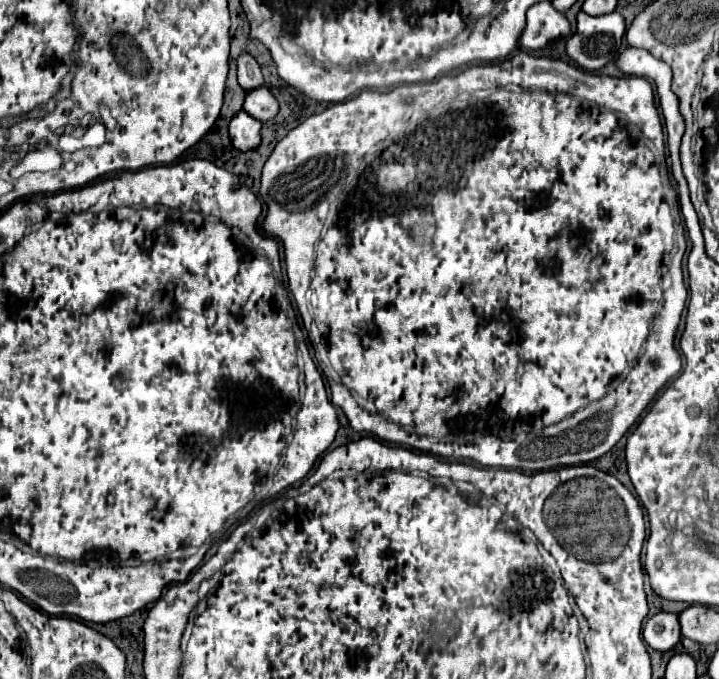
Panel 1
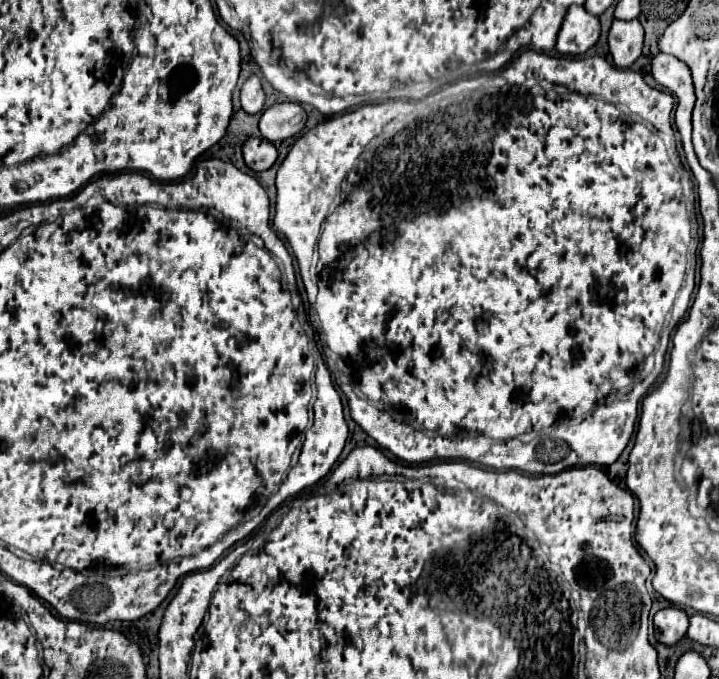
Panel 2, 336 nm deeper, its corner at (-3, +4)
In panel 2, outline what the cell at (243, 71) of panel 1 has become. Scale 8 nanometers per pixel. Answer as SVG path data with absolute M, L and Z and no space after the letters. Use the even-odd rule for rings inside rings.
M250 75L242 89L240 89L240 101L242 101L242 109L246 113L260 113L264 107L264 91L260 85L260 79L256 75Z

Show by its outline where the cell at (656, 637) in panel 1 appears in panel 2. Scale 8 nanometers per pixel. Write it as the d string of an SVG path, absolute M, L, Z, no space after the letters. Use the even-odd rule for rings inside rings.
M678 607L660 609L654 615L656 639L664 645L676 645L688 631L688 615Z

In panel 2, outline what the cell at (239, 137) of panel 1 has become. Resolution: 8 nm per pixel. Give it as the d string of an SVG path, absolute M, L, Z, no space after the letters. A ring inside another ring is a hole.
M248 137L242 145L242 155L246 165L254 171L270 169L278 157L276 147L262 137Z

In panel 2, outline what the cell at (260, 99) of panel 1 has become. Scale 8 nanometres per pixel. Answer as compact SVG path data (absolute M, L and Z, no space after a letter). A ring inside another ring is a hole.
M274 103L262 111L260 133L268 141L284 141L302 131L306 111L298 103Z

